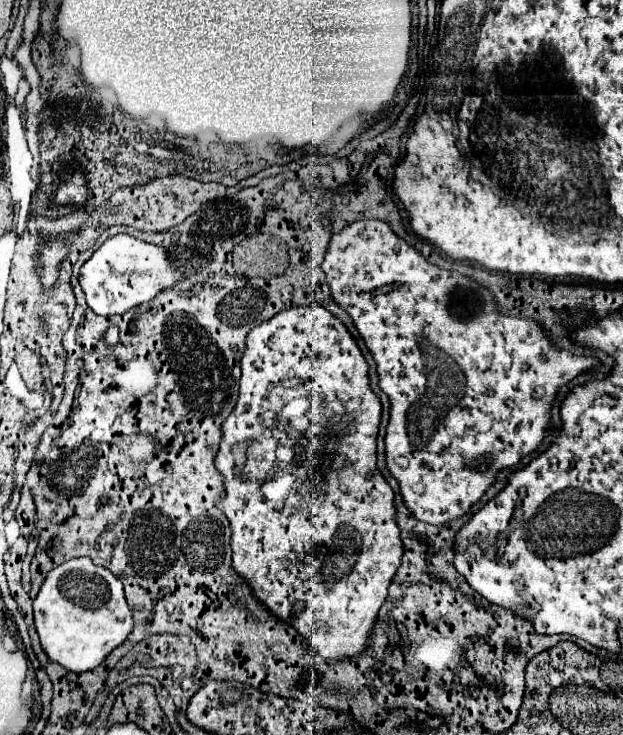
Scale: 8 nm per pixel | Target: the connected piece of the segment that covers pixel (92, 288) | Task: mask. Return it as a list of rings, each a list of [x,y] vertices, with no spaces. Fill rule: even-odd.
[[[115,235],[107,239],[81,267],[79,283],[87,297],[87,305],[97,315],[121,315],[133,307],[139,307],[155,299],[161,291],[175,287],[179,281],[189,279],[191,273],[179,263],[177,251],[169,251],[161,245],[139,241],[131,235]]]

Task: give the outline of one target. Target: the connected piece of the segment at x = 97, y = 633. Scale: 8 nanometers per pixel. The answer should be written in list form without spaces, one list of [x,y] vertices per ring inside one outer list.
[[[89,557],[69,559],[47,575],[33,601],[33,615],[41,647],[49,661],[73,673],[85,673],[99,667],[133,631],[133,613],[125,601],[123,583],[109,569],[95,565]]]

